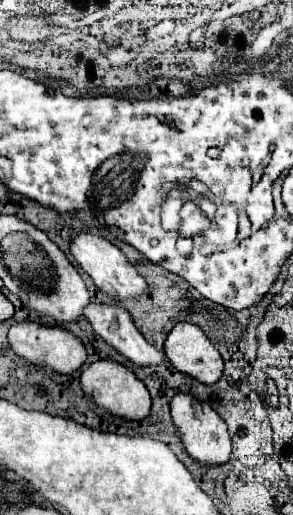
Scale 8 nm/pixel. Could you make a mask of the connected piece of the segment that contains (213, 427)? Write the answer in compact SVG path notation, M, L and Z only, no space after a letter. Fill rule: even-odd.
M178 393L178 395L172 399L170 409L172 409L172 421L174 421L174 425L176 425L176 431L178 431L178 435L180 435L180 441L182 441L182 445L184 445L186 453L188 453L196 463L202 463L202 465L222 465L222 463L230 461L232 441L230 441L226 423L216 415L216 411L214 411L210 405L198 403L192 395ZM196 409L202 409L202 417L200 417L200 419L196 417Z

